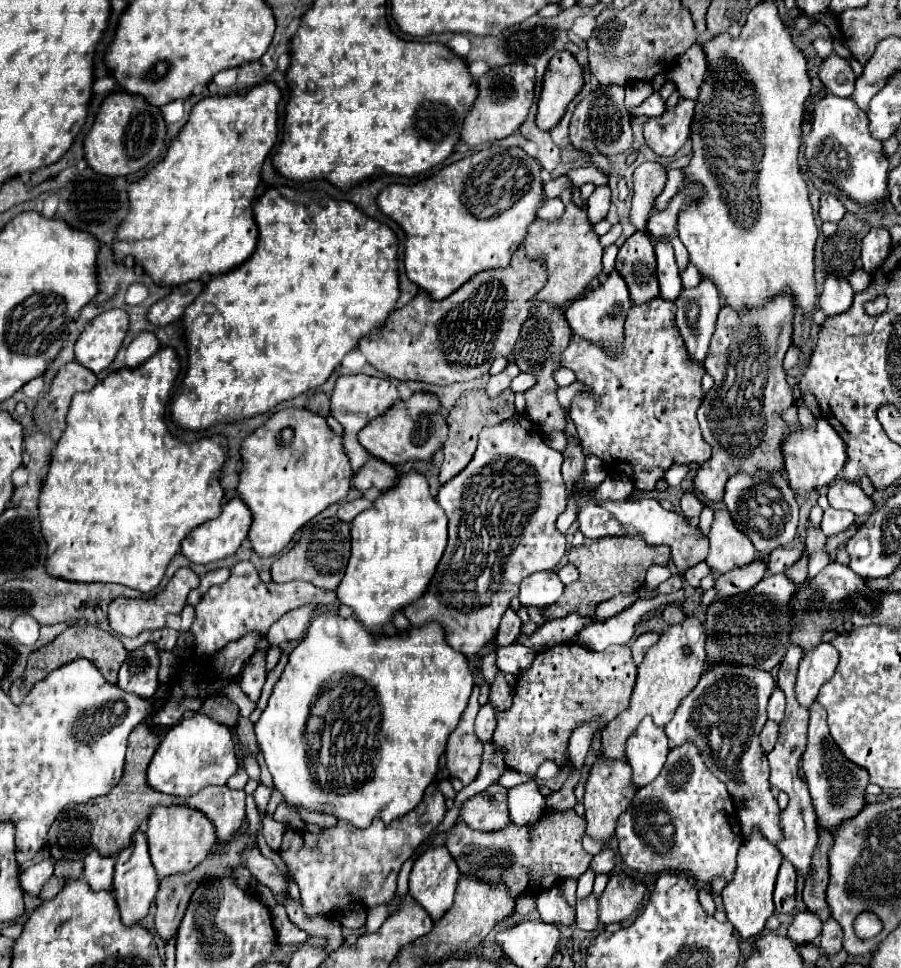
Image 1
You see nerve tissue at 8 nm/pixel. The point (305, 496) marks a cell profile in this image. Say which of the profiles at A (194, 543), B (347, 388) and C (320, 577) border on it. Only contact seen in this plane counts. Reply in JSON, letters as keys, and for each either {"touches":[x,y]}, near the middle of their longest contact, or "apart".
{"A":{"touches":[250,512]},"B":{"touches":[345,454]},"C":{"touches":[297,534]}}

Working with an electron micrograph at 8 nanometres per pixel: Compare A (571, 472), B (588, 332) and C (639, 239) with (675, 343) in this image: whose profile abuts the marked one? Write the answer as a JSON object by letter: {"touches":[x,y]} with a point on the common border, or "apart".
{"A":{"touches":[580,444]},"B":{"touches":[602,345]},"C":{"touches":[645,302]}}

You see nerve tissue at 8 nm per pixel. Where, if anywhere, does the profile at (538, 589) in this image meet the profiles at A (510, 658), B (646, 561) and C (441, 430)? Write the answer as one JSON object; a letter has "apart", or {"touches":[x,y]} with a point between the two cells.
{"A":"apart","B":{"touches":[557,599]},"C":"apart"}

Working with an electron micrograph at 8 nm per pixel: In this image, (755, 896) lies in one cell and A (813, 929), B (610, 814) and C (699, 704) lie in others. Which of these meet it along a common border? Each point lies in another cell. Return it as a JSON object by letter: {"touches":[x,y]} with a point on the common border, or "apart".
{"A":"apart","B":"apart","C":{"touches":[762,834]}}

